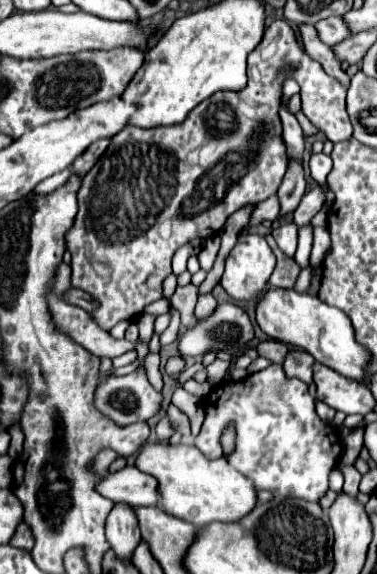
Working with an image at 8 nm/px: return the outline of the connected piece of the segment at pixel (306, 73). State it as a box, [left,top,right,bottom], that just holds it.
[66,20,352,330]

